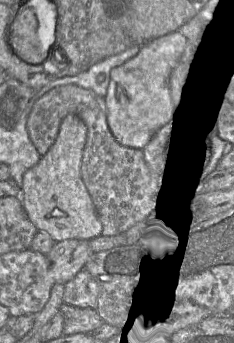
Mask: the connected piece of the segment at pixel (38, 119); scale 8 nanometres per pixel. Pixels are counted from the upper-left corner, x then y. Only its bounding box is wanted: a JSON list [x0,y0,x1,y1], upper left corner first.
[27,85,161,235]

